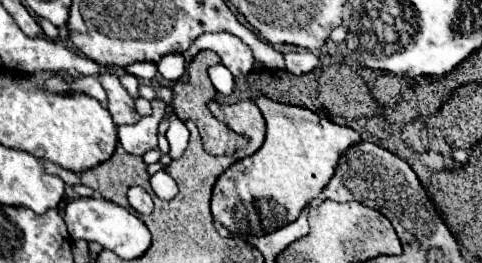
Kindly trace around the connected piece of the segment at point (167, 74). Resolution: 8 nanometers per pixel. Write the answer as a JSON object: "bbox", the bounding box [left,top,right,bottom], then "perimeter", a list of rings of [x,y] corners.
{"bbox":[157,54,185,82],"perimeter":[[[169,54],[157,62],[157,70],[165,80],[175,82],[185,74],[185,60],[181,54]]]}

